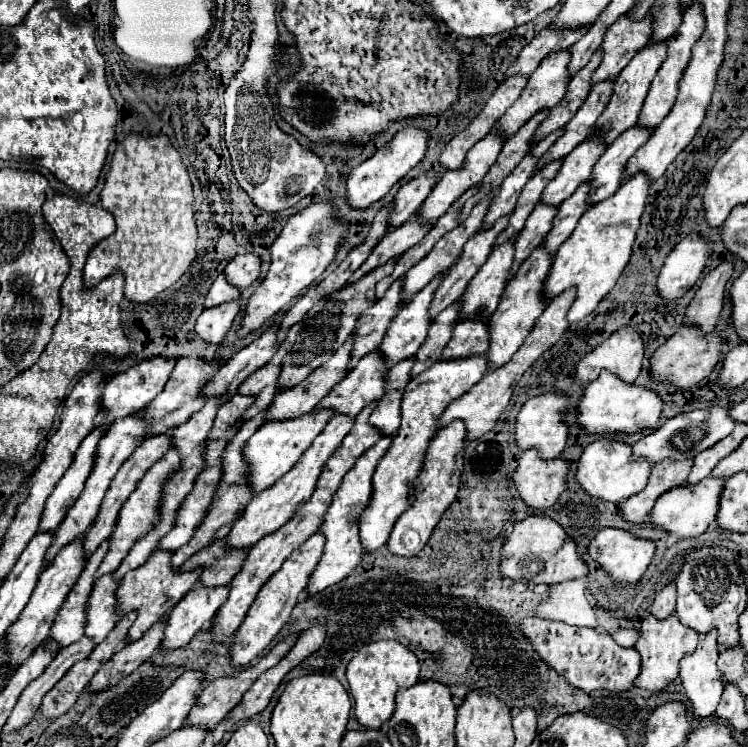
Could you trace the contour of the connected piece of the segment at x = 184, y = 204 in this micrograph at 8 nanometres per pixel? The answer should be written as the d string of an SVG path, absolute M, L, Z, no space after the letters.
M130 134L126 136L110 162L110 170L106 174L106 184L100 194L100 204L104 210L108 210L116 218L116 234L102 240L88 256L88 262L84 266L84 286L96 286L106 276L114 274L114 270L122 270L126 280L126 298L136 304L148 304L154 300L160 292L170 288L192 264L196 258L196 218L194 218L194 194L192 184L186 172L186 166L182 164L180 154L170 144L170 140L160 136L138 136Z

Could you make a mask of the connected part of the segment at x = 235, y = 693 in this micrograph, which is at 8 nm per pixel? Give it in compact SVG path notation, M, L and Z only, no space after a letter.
M290 634L290 636L282 638L278 644L274 644L274 646L270 648L270 652L268 652L266 656L262 656L256 664L244 668L240 674L236 674L236 676L232 676L232 678L218 678L218 680L212 680L210 684L206 684L206 686L202 688L202 692L200 692L194 708L190 710L184 726L202 726L204 730L214 730L214 726L240 702L242 694L254 684L254 680L256 680L262 672L266 672L270 666L278 664L278 662L286 656L286 650L290 650L290 646L294 646L294 638L296 638L296 634Z

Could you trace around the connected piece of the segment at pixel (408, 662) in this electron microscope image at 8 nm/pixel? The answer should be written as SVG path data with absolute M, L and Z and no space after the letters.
M380 640L362 646L348 664L346 678L350 686L350 694L354 698L354 716L356 720L368 728L378 730L384 722L388 722L394 714L394 696L400 688L410 688L418 682L420 664L418 658L402 644L394 640Z

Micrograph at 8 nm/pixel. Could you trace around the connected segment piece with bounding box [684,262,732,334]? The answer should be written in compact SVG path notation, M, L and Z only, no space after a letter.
M722 262L708 276L704 276L700 288L696 290L694 300L686 308L684 322L698 326L702 334L710 334L720 318L724 302L724 286L730 276L732 276L732 264L728 262Z

